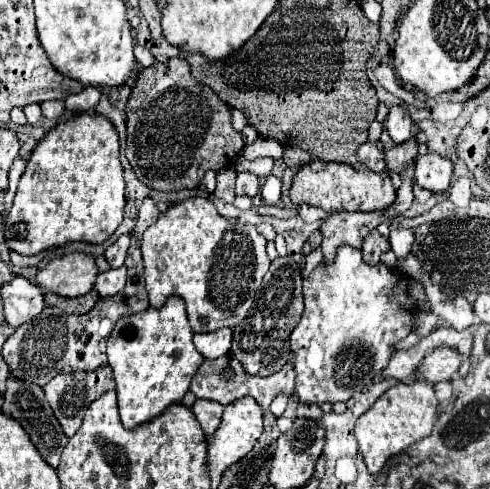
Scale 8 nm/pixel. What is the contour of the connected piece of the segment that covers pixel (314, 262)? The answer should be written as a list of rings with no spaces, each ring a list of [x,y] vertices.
[[[319,246],[318,248],[313,250],[308,256],[306,256],[305,265],[301,270],[302,278],[303,279],[307,278],[310,272],[312,272],[314,268],[316,268],[316,266],[322,261],[322,259],[323,259],[323,254],[321,246]]]

